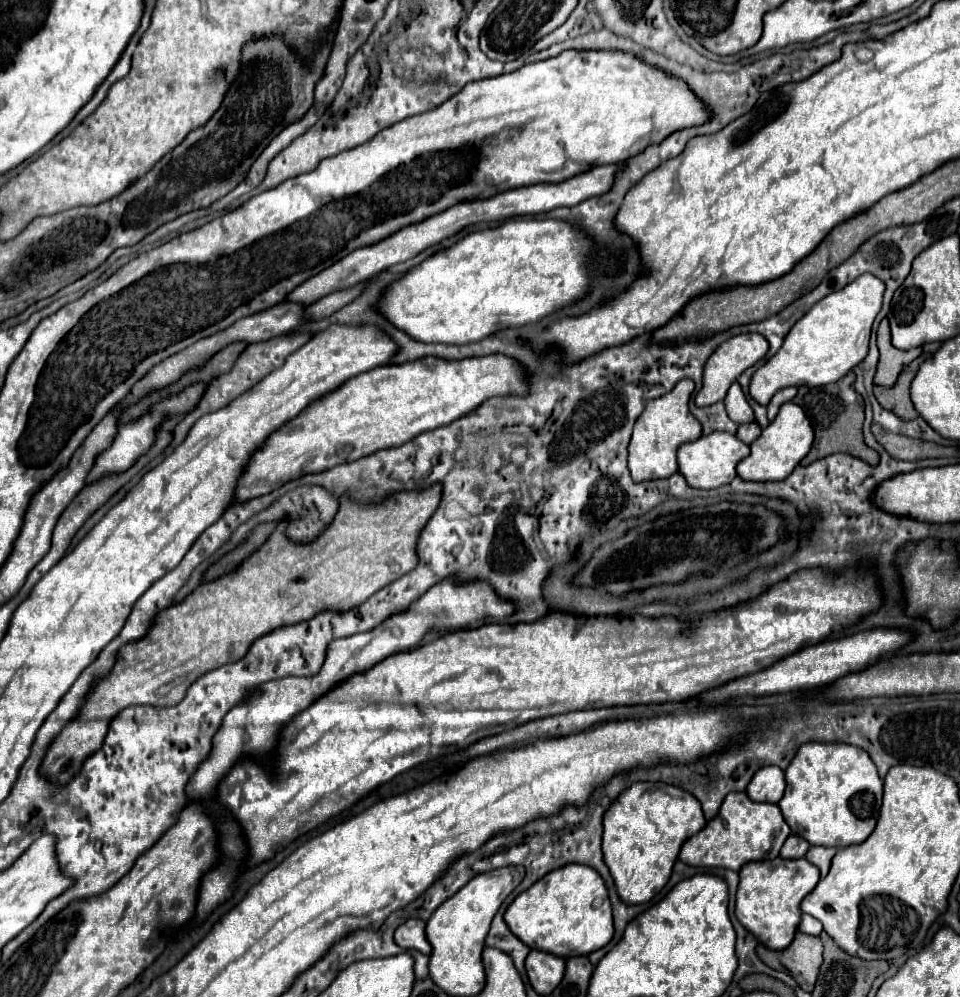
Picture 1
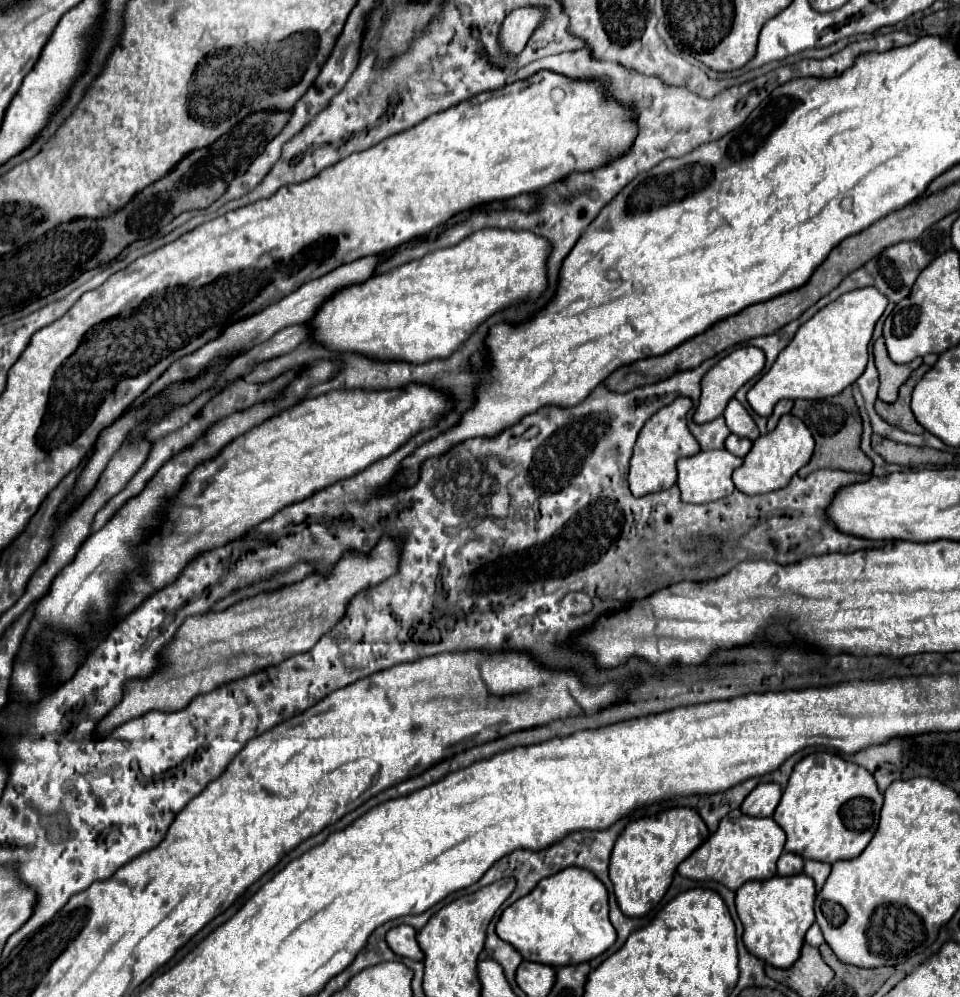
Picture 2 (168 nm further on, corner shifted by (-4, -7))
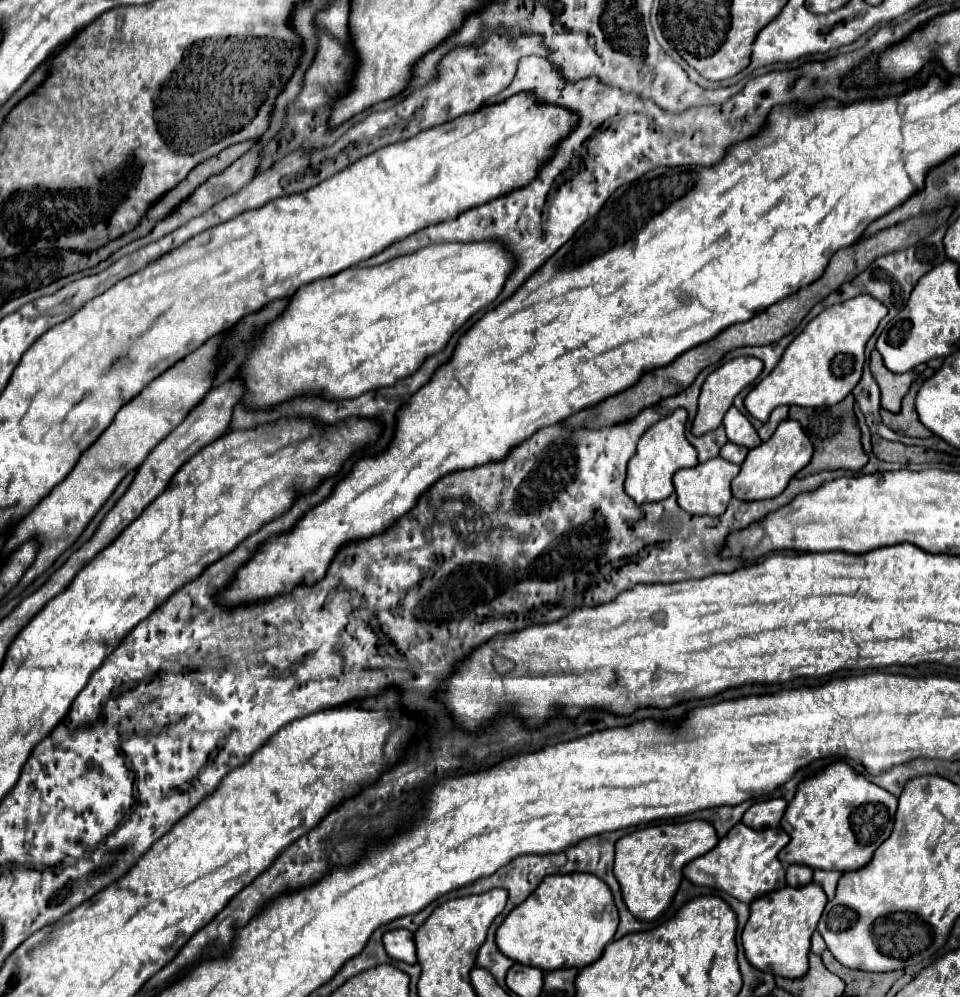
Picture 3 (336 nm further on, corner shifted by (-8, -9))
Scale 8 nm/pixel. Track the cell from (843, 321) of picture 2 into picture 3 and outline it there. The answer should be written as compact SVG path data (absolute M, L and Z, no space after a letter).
M858 295L824 309L786 347L778 367L746 395L748 413L766 423L772 409L780 405L830 407L840 403L858 385L864 369L864 347L886 313L888 307L872 295Z

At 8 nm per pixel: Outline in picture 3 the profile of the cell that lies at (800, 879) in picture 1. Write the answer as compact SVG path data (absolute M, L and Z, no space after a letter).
M808 883L806 887L784 887L766 893L750 903L750 919L742 931L742 945L748 961L772 975L786 979L798 979L808 971L810 937L820 921L826 905L826 895L818 883Z

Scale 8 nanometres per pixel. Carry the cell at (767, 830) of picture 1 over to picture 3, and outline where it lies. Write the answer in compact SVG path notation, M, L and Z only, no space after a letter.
M736 823L726 837L718 841L718 845L706 855L690 861L684 867L684 877L694 885L706 885L712 889L726 891L728 895L740 899L742 903L750 903L756 897L762 897L774 889L786 887L784 867L778 859L778 851L788 843L788 835L782 827L770 829L752 829L744 823Z

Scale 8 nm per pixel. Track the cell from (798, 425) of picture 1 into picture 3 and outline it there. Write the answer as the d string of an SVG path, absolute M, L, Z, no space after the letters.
M786 419L778 425L778 429L774 431L774 435L768 441L750 449L746 461L742 463L740 473L732 481L732 495L742 501L756 501L756 499L780 495L786 489L788 481L800 469L804 469L810 463L810 459L812 459L812 443L810 443L808 435L802 431L798 421Z

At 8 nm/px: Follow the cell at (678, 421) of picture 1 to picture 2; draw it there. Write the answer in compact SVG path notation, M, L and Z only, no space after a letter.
M680 397L668 407L662 407L662 411L650 417L642 427L638 441L634 445L634 455L630 459L630 473L628 473L628 485L634 497L670 489L676 483L676 461L680 457L690 457L700 451L698 441L694 441L686 425L686 413L690 411L690 407L692 401L688 397Z

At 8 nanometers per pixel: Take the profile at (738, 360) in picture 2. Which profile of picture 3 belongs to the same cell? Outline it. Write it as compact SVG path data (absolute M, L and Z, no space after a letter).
M736 357L728 363L724 363L722 367L718 367L716 371L712 371L708 375L708 379L702 385L702 393L700 393L700 407L698 407L698 415L692 423L692 433L694 435L704 435L706 431L712 431L716 427L722 425L722 419L726 415L726 411L732 407L734 397L748 385L752 385L756 381L756 377L762 373L764 363L760 359L754 357Z

